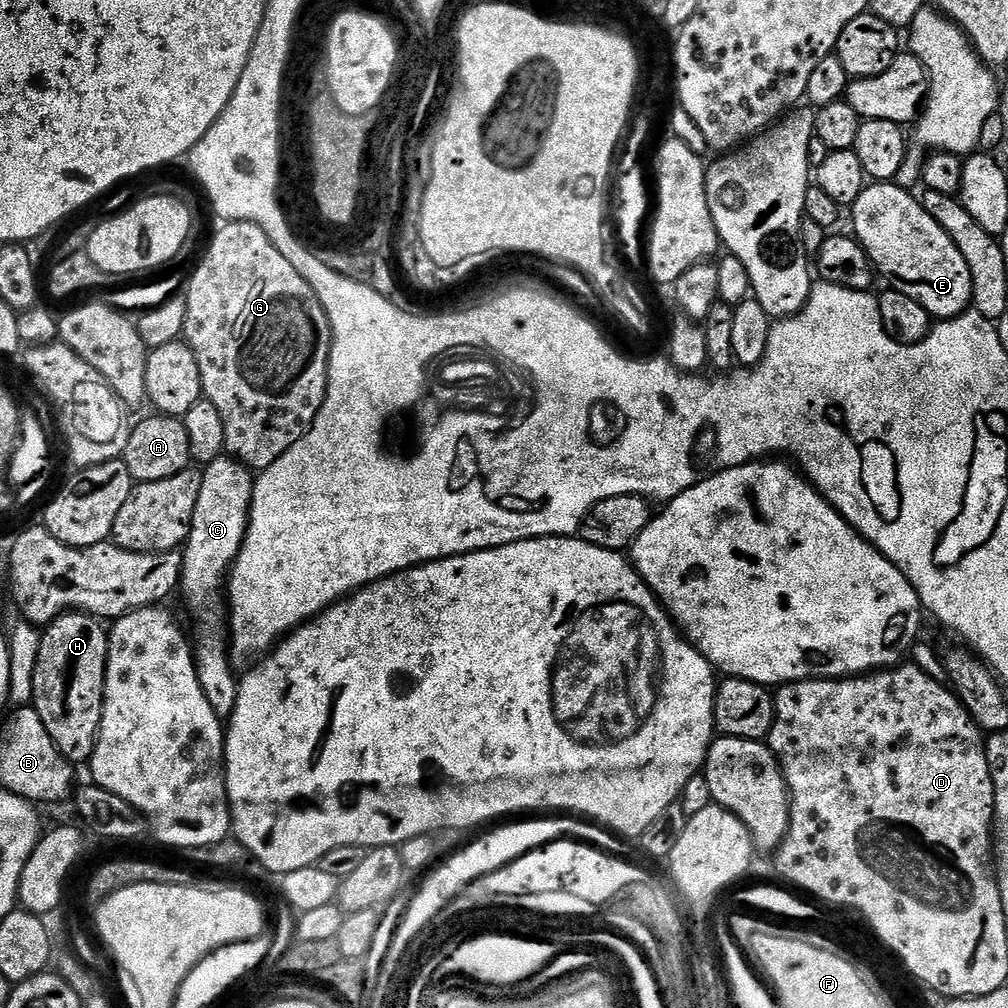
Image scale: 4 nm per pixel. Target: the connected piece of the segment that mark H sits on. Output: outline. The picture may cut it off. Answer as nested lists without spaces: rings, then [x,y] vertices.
[[[63,612],[43,629],[34,664],[31,707],[36,709],[46,734],[69,764],[87,765],[96,748],[104,709],[104,683],[108,661],[105,625],[87,612]]]

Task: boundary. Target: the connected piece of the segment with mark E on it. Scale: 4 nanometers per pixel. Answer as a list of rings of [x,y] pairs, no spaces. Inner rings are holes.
[[[872,182],[850,206],[855,239],[864,248],[873,269],[889,280],[895,291],[907,294],[937,321],[949,320],[969,311],[972,302],[970,266],[958,246],[926,214],[919,199],[895,182]]]

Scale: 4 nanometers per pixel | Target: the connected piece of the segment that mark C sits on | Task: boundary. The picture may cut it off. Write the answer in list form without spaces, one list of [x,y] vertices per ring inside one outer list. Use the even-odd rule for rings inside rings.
[[[225,454],[219,456],[214,462],[203,465],[200,472],[200,489],[198,502],[194,502],[194,518],[188,531],[188,539],[182,545],[182,570],[178,585],[179,595],[184,595],[184,604],[192,615],[196,625],[190,628],[192,643],[192,659],[196,662],[198,682],[202,686],[202,694],[206,694],[206,702],[214,706],[214,714],[221,718],[232,715],[234,702],[237,698],[237,677],[232,677],[233,659],[230,657],[230,632],[226,627],[226,592],[225,584],[232,571],[232,565],[240,552],[244,535],[248,529],[248,515],[252,509],[253,473],[246,465]]]

